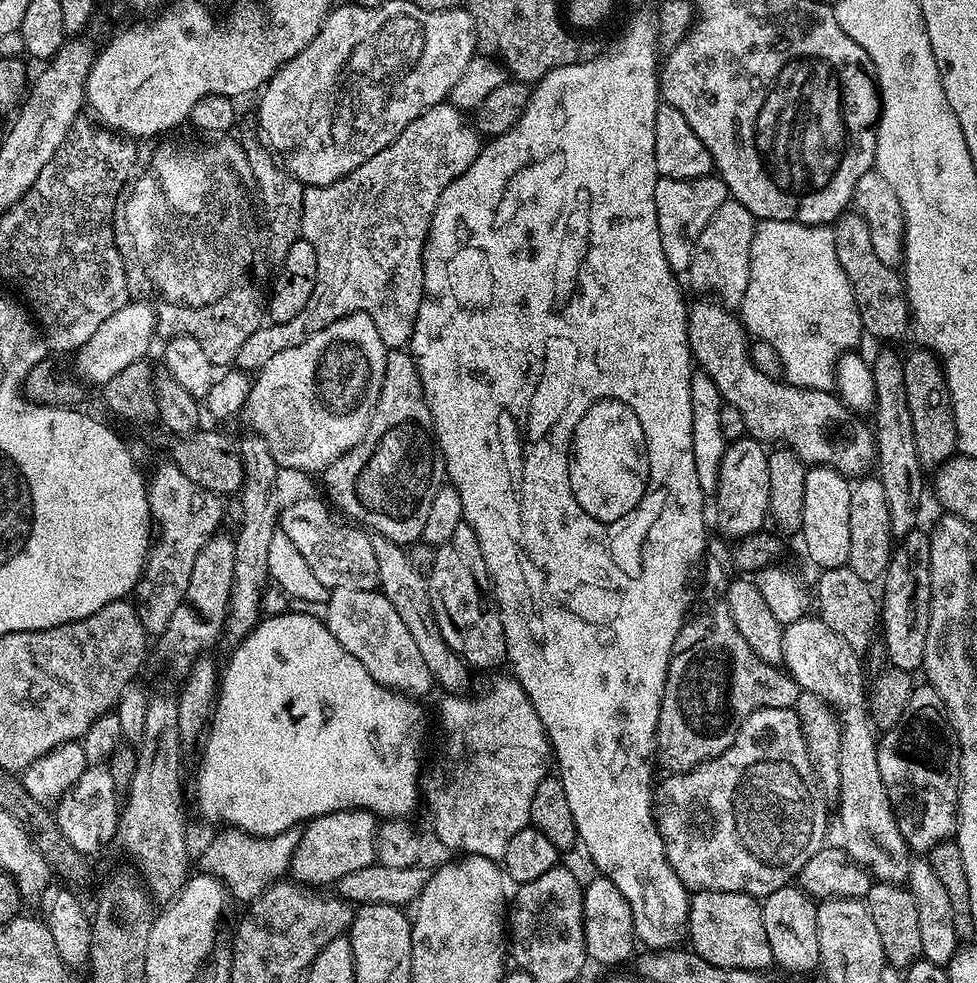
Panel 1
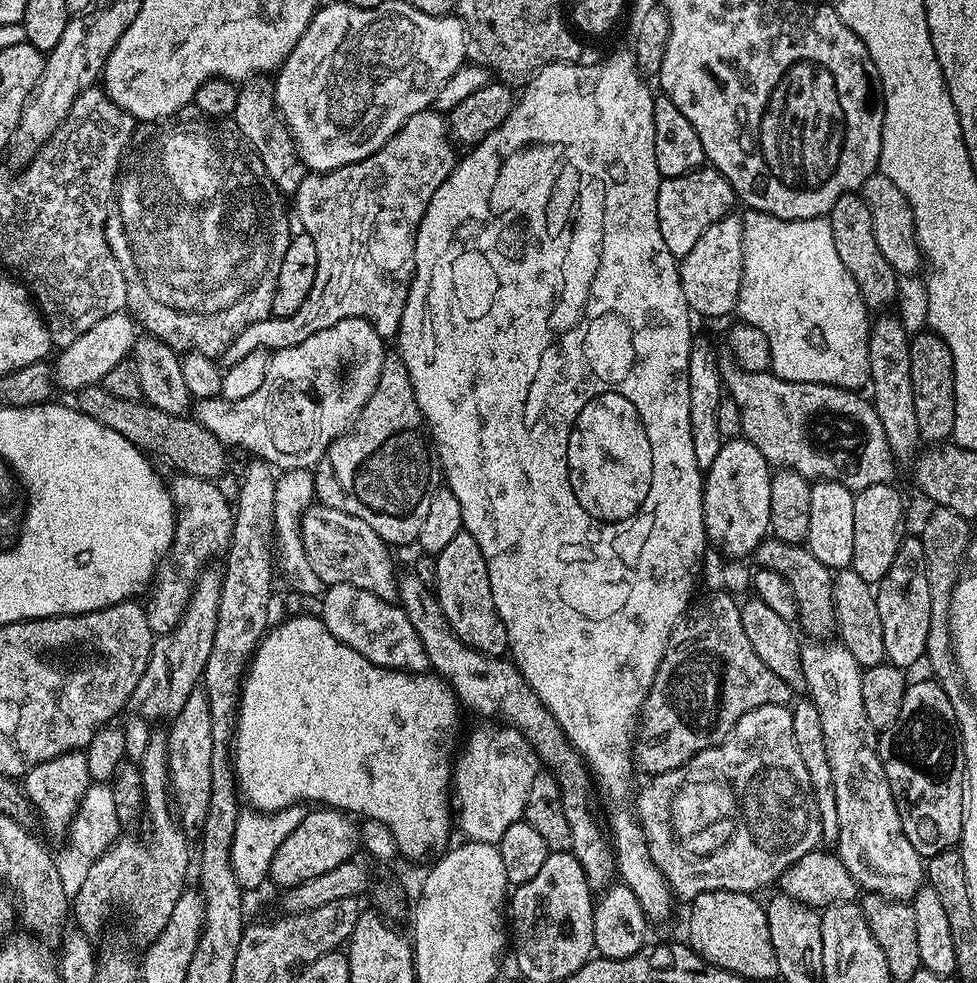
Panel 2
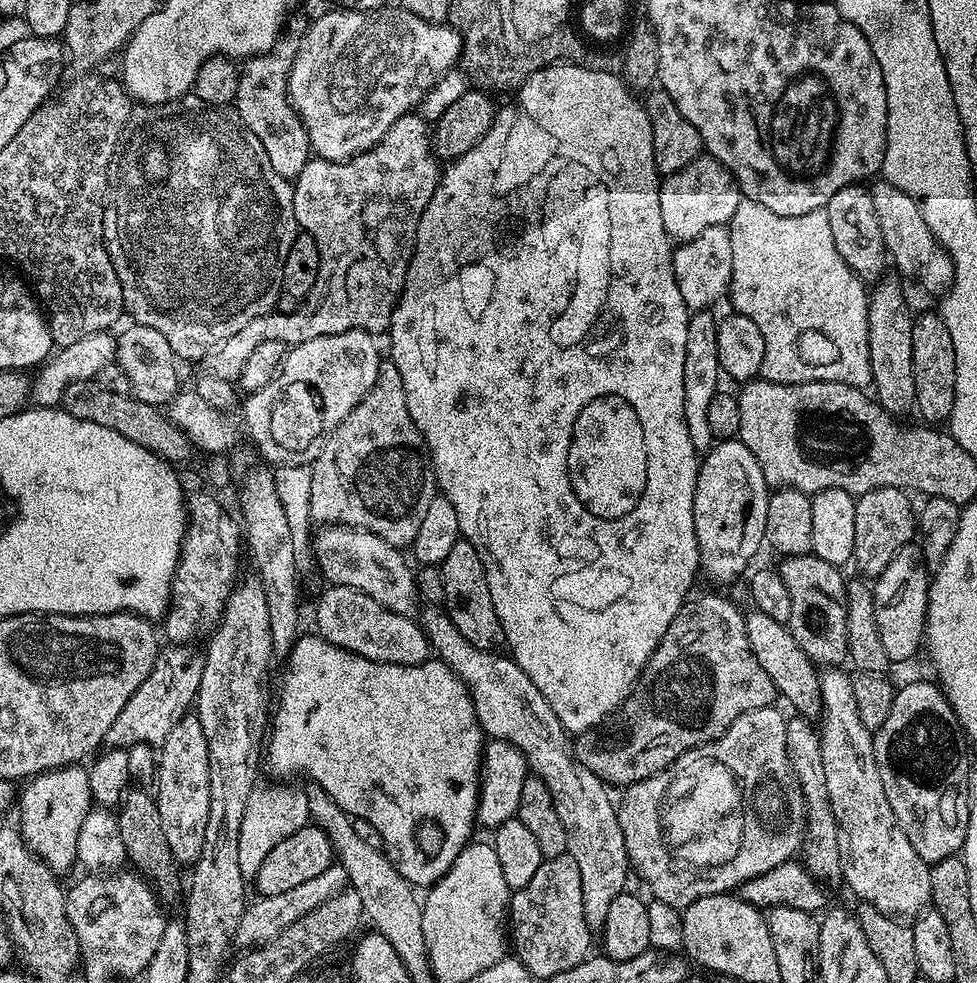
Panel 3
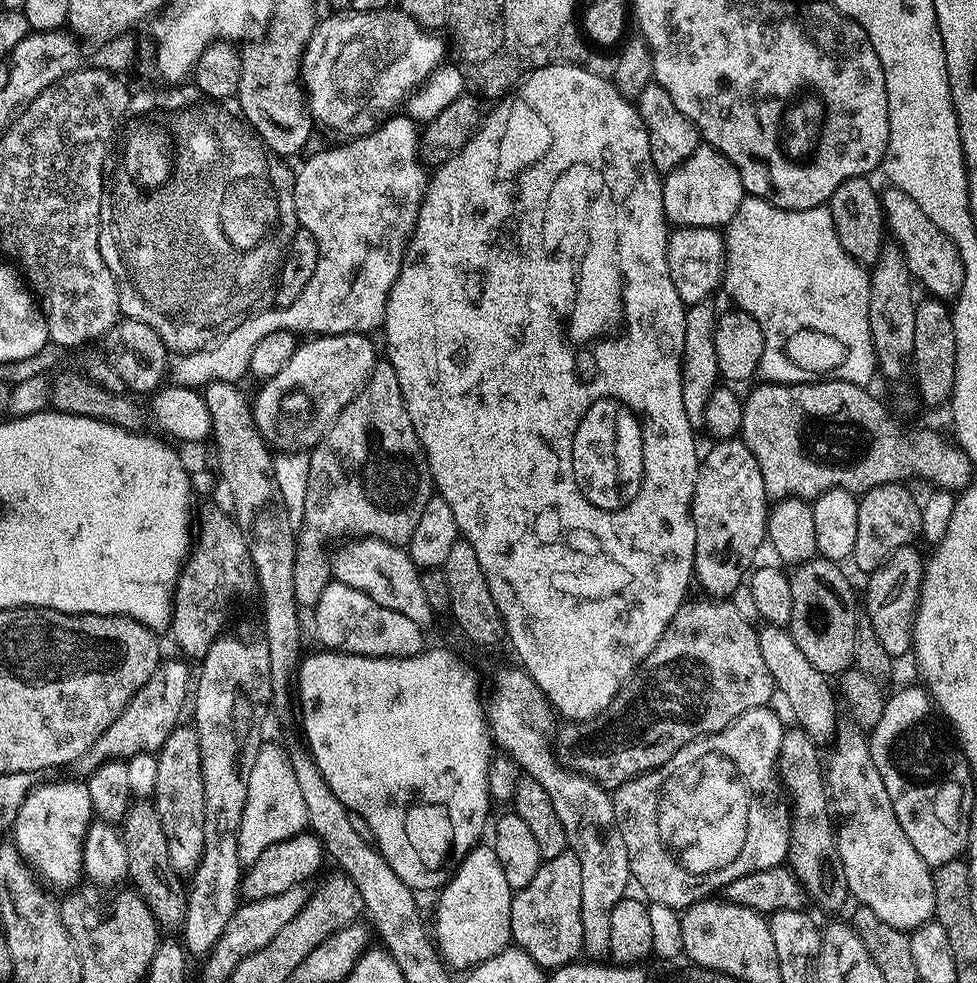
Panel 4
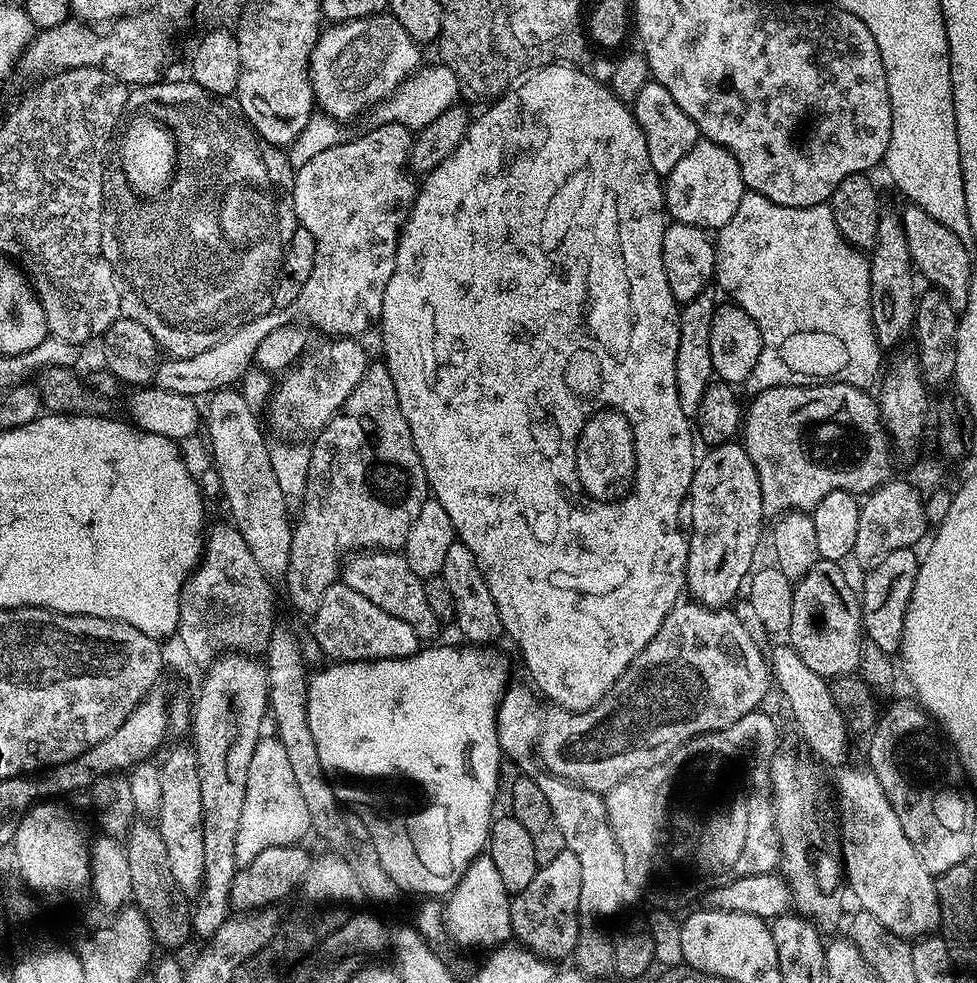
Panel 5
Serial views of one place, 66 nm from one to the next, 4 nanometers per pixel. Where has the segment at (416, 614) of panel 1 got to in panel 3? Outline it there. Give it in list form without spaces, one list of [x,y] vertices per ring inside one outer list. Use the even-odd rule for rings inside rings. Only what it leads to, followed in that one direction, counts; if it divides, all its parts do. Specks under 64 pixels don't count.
[[[428,606],[423,610],[418,623],[424,630],[424,637],[438,659],[467,686],[476,721],[485,737],[509,740],[526,758],[531,775],[542,778],[542,782],[550,786],[554,810],[558,810],[558,818],[562,818],[562,826],[566,826],[567,853],[578,862],[586,922],[592,930],[603,929],[610,902],[625,892],[628,872],[630,876],[618,808],[608,797],[609,789],[576,759],[573,741],[558,714],[554,714],[550,702],[542,698],[542,690],[526,678],[511,655],[500,656],[499,651],[483,652],[466,642],[443,607]]]

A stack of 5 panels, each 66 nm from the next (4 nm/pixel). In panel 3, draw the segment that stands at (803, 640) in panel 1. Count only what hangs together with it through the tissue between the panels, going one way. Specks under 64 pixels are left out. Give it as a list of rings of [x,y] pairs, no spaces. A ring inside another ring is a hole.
[[[824,670],[820,677],[822,721],[818,731],[822,767],[826,769],[826,794],[838,826],[838,854],[844,871],[843,883],[852,887],[857,901],[872,904],[897,918],[912,918],[929,907],[929,865],[910,846],[910,838],[894,818],[874,758],[873,733],[862,726],[854,700],[852,676],[844,670]]]

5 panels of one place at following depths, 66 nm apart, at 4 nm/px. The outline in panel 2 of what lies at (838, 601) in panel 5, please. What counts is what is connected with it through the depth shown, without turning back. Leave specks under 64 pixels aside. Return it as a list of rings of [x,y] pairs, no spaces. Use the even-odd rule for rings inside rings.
[[[765,538],[757,546],[754,559],[755,567],[760,570],[777,572],[794,590],[794,598],[798,602],[798,628],[808,638],[828,638],[837,631],[832,584],[833,569],[822,566],[814,554],[804,544],[787,544],[775,538]]]

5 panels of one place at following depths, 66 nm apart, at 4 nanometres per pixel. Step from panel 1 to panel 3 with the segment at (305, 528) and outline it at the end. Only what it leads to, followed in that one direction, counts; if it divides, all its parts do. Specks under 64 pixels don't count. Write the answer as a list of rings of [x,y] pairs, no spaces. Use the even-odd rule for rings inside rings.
[[[326,524],[315,529],[310,540],[315,567],[320,567],[329,585],[341,584],[358,590],[374,602],[394,610],[394,614],[412,616],[417,611],[416,577],[414,568],[404,561],[397,545],[378,538],[378,534],[365,528],[351,528],[349,524]]]

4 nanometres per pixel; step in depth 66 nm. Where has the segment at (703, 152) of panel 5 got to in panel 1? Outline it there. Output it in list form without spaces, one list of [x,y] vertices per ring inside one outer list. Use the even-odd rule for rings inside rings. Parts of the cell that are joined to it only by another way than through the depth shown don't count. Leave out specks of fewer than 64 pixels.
[[[716,174],[693,180],[675,180],[665,176],[657,179],[654,186],[654,206],[658,214],[658,234],[662,238],[662,254],[666,254],[666,262],[670,262],[673,272],[687,273],[706,222],[714,218],[718,206],[722,206],[722,202],[729,198],[728,187]]]

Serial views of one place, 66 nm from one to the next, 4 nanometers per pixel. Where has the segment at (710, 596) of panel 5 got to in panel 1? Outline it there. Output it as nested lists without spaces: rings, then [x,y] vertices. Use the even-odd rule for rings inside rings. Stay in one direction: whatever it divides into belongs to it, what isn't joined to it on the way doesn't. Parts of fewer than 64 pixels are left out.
[[[749,436],[731,441],[722,458],[719,486],[714,493],[718,500],[719,531],[730,540],[761,531],[770,514],[769,492],[769,460],[765,445]]]

